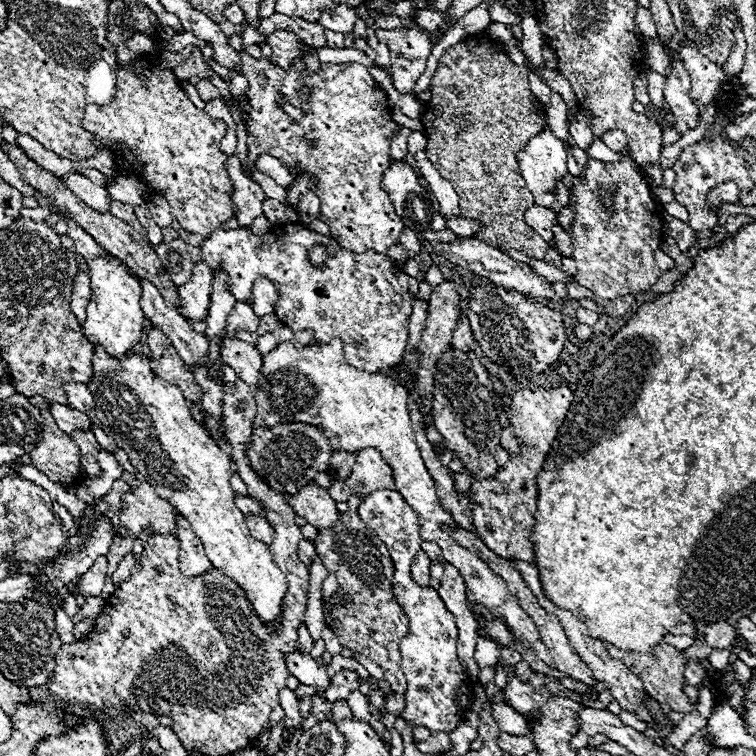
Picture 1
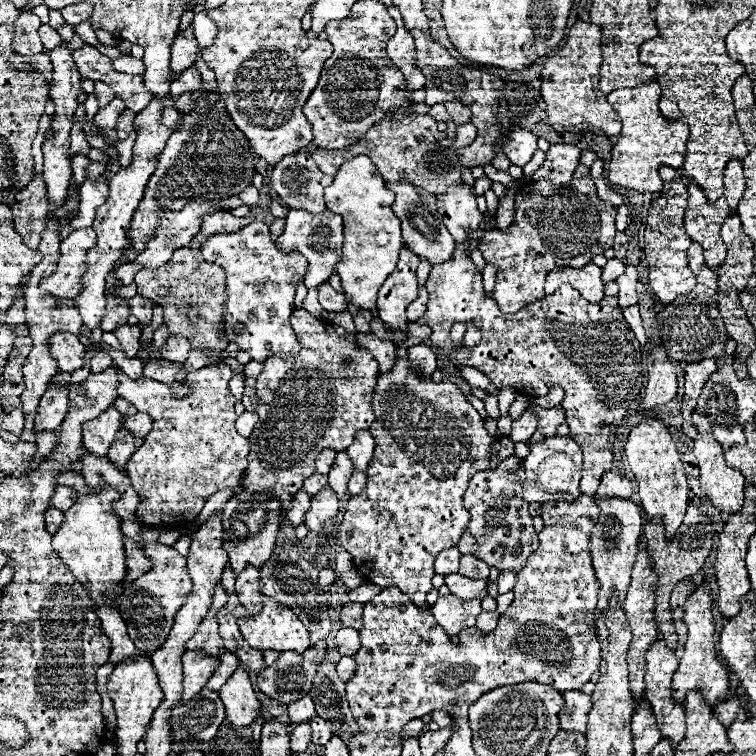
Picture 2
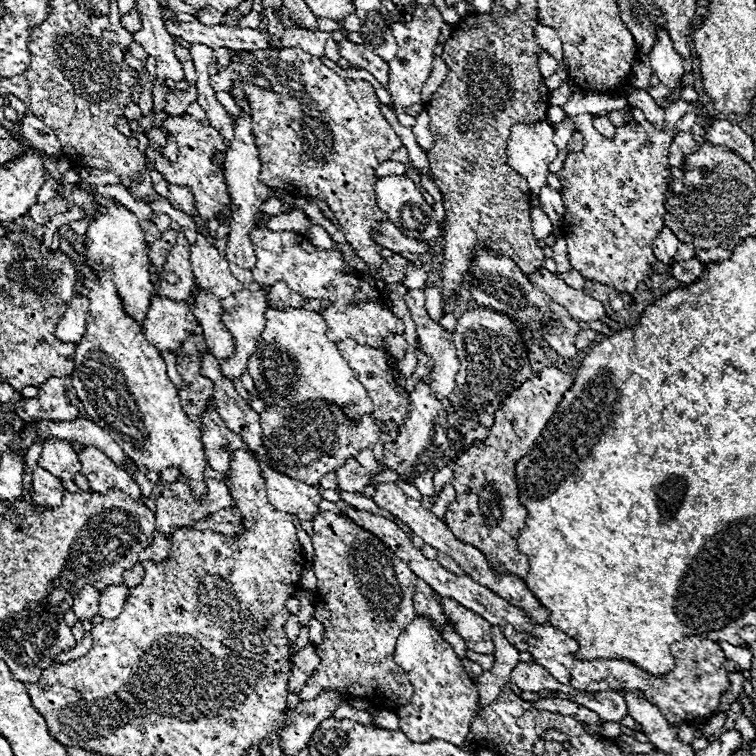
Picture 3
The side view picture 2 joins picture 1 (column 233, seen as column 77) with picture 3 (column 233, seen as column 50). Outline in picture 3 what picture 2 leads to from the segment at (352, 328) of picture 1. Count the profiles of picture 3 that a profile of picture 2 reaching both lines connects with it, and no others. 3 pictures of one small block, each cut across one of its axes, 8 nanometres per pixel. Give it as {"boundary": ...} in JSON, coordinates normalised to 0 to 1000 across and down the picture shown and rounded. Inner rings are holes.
{"boundary":[[[267,310],[251,325],[251,347],[259,365],[259,378],[296,397],[320,384],[320,376],[307,365],[299,336],[291,336]]]}

